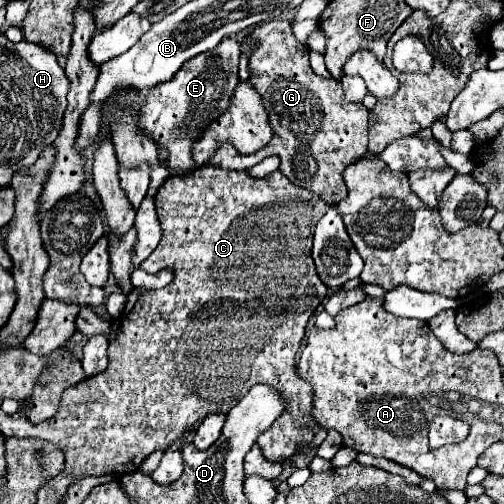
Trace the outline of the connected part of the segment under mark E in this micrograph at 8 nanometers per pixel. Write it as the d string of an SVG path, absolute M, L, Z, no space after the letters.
M224 38L212 52L204 52L192 60L186 60L172 80L162 82L150 90L146 104L140 110L140 128L148 130L156 144L168 146L168 168L172 168L174 174L184 174L196 166L190 156L192 140L196 140L196 136L200 136L200 132L216 116L220 116L224 108L228 108L232 90L236 90L236 84L240 82L238 56L240 44L234 38Z

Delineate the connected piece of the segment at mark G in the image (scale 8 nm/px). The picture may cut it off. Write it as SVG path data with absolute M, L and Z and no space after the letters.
M270 20L262 26L256 26L252 30L252 36L258 38L260 44L252 50L250 56L250 80L256 86L256 90L262 94L264 106L270 114L274 136L268 142L268 146L248 155L239 154L231 143L224 142L206 162L206 166L212 164L224 170L250 170L254 164L262 162L264 156L278 156L282 160L280 172L284 172L284 176L288 176L292 184L314 192L326 204L338 204L346 196L346 188L342 180L344 168L352 164L352 160L362 158L368 148L368 110L364 108L362 102L348 102L344 98L340 80L322 78L312 72L308 64L308 48L304 44L298 44L288 20Z

